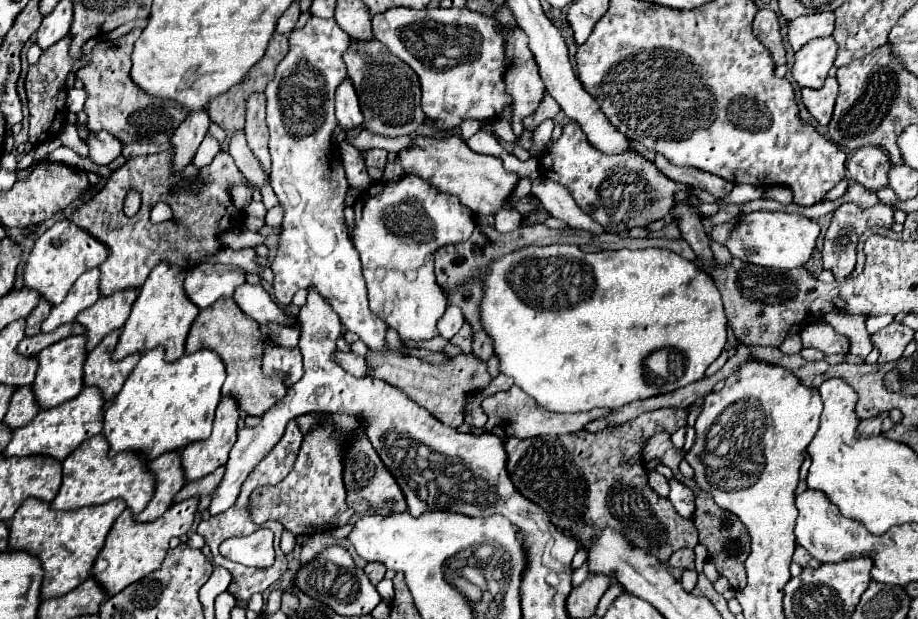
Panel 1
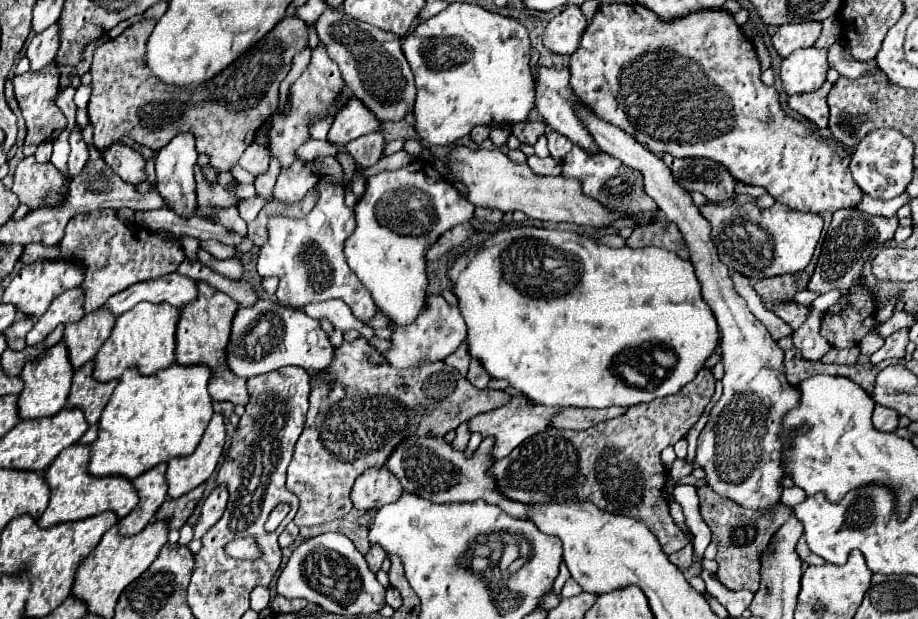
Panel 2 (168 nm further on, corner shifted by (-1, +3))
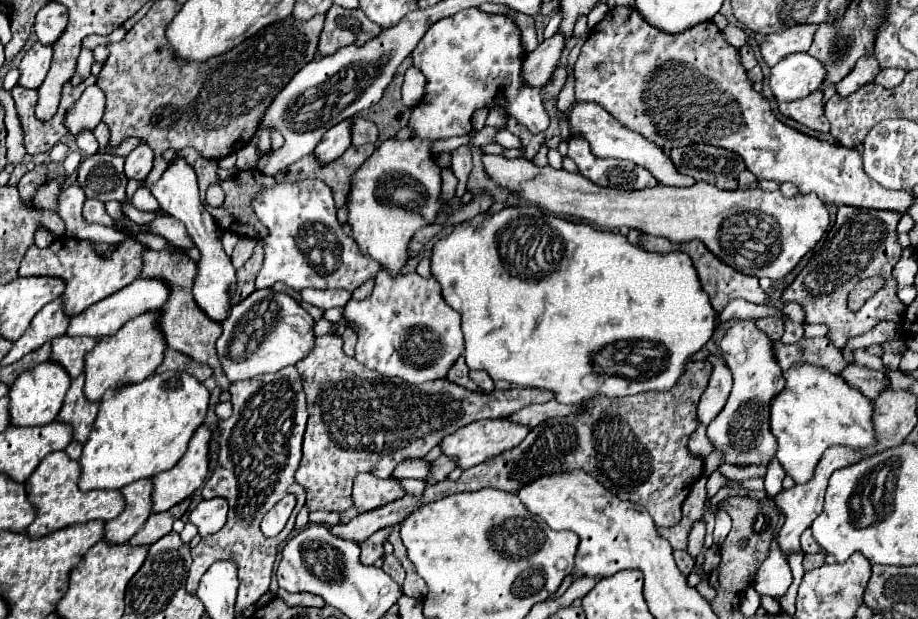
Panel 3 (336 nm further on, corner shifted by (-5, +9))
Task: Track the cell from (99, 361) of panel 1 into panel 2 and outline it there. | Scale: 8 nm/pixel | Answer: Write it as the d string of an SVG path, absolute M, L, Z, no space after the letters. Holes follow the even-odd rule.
M92 360L74 372L72 390L70 390L68 404L66 404L72 408L82 408L88 424L94 424L100 420L100 414L102 414L104 406L108 404L116 384L118 384L118 380L100 382L92 376L92 372L94 372Z

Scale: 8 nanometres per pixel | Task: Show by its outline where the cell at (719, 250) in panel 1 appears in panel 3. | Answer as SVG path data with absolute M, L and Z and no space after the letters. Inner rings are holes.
M758 318L756 324L770 340L780 340L784 334L784 322L780 318Z

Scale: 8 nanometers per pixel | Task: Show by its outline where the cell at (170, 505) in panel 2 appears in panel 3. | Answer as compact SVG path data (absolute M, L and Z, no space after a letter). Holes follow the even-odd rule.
M184 500L184 502L180 502L178 506L174 506L174 508L166 510L166 512L162 512L162 514L152 514L152 516L146 520L146 524L142 526L142 530L138 530L138 532L130 538L128 544L132 544L132 546L150 546L150 544L154 544L156 540L160 540L162 536L166 536L166 534L172 530L174 520L182 518L184 512L188 510L188 506L190 506L190 500Z

